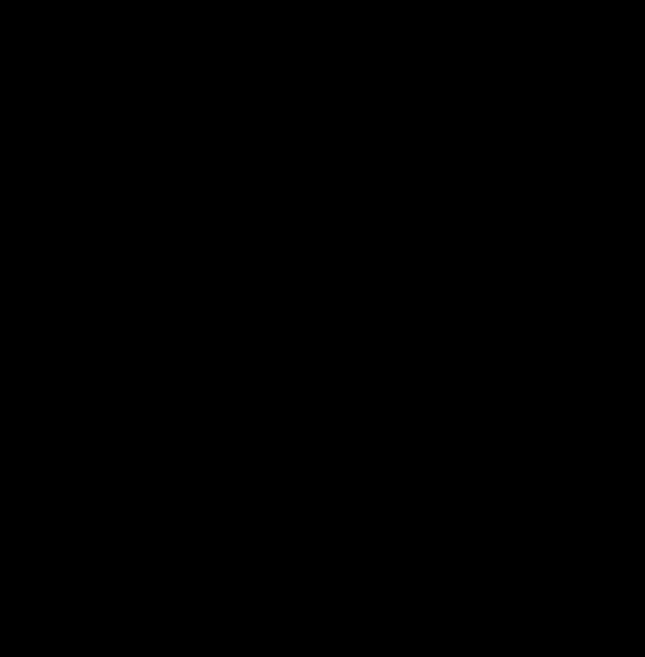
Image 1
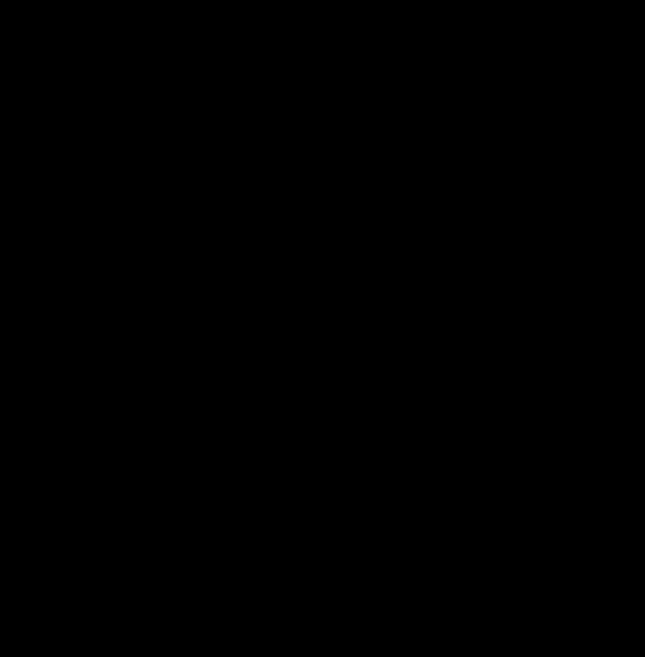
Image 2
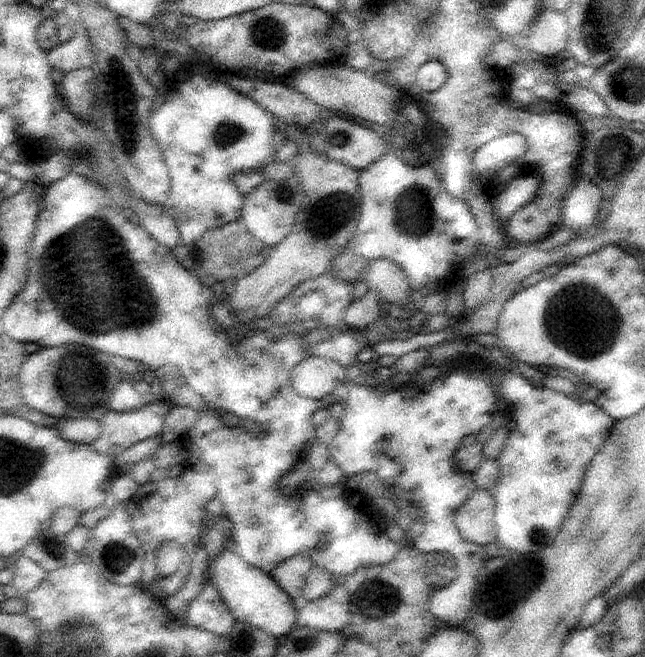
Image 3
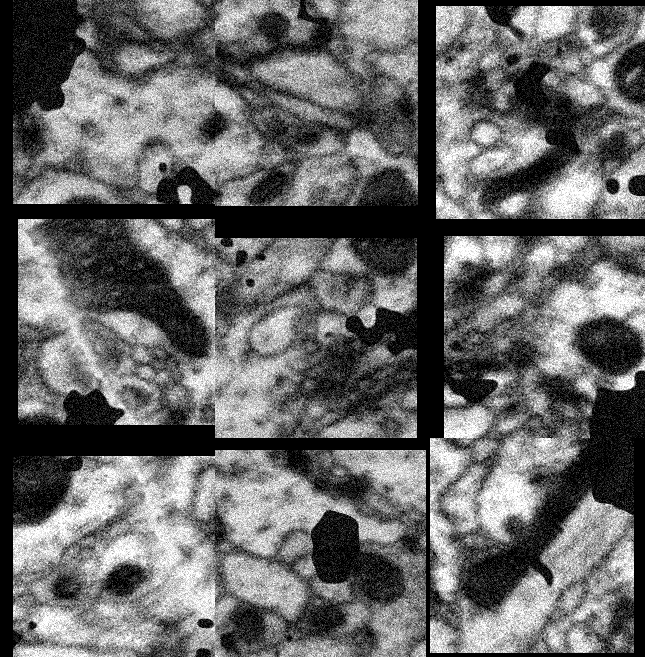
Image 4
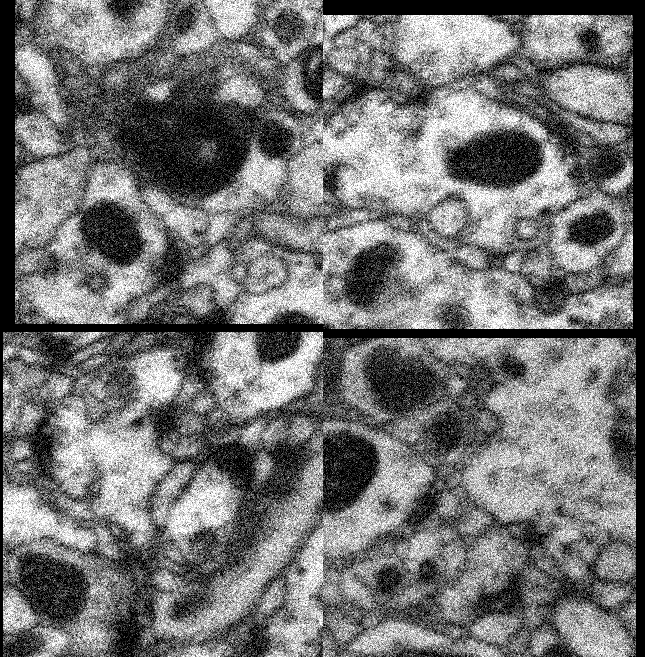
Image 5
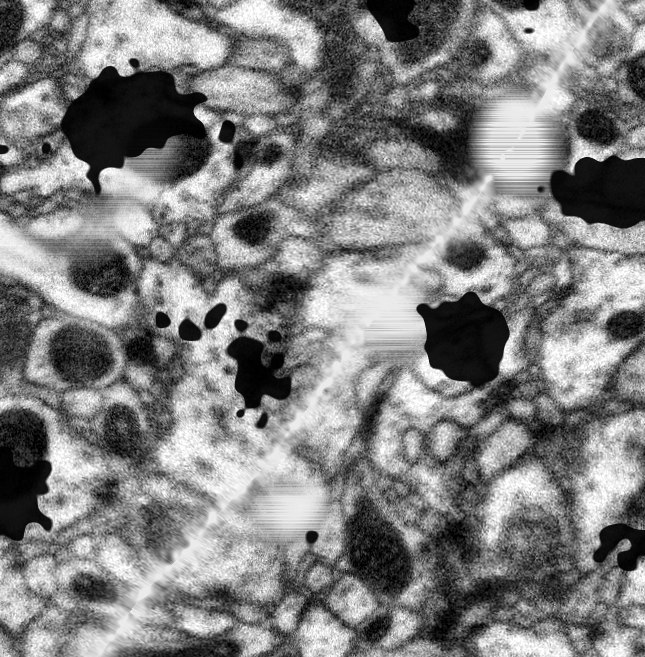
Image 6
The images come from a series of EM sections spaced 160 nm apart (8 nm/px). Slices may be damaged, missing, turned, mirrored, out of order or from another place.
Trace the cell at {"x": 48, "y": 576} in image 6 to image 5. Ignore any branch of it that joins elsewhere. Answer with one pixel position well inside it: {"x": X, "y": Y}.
{"x": 356, "y": 594}

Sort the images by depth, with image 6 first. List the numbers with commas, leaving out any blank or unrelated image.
6, 5, 4, 3

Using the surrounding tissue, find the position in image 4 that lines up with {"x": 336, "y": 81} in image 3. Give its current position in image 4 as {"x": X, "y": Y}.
{"x": 329, "y": 76}

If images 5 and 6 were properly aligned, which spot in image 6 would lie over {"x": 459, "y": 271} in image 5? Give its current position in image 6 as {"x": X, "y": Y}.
{"x": 143, "y": 255}

